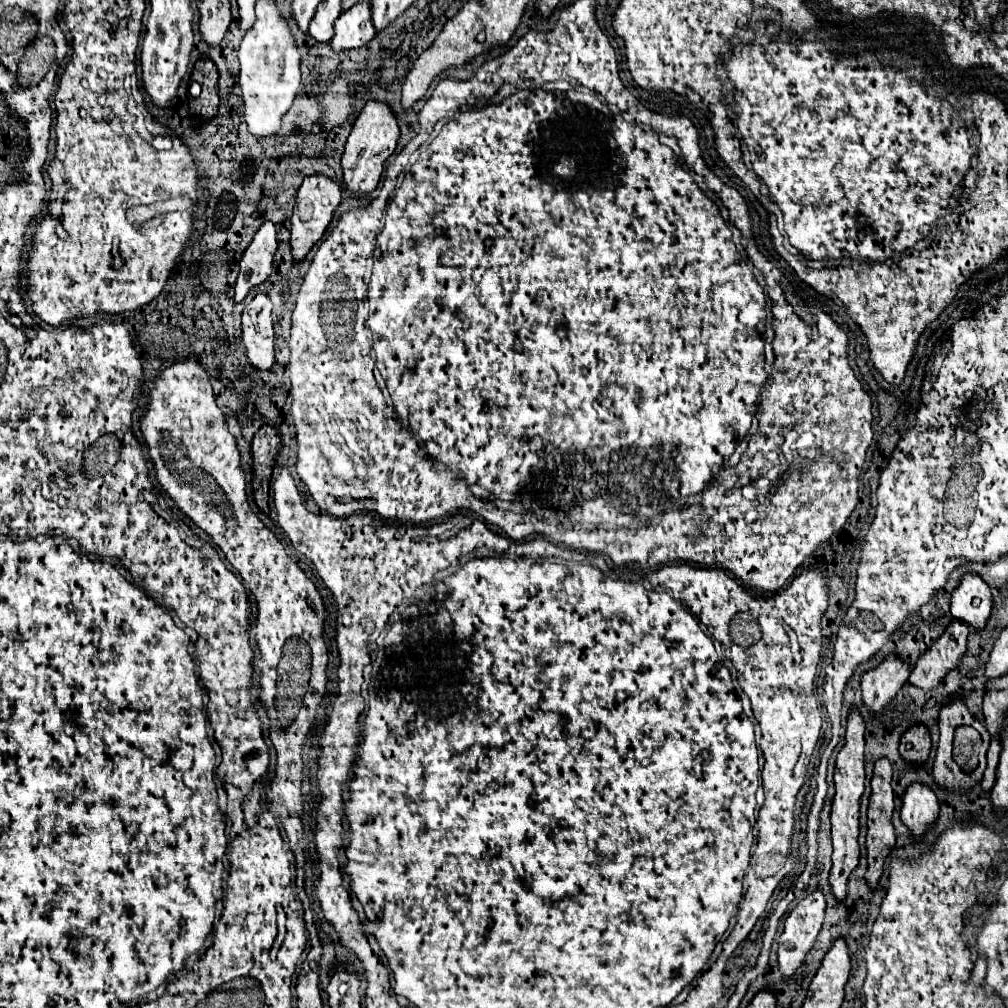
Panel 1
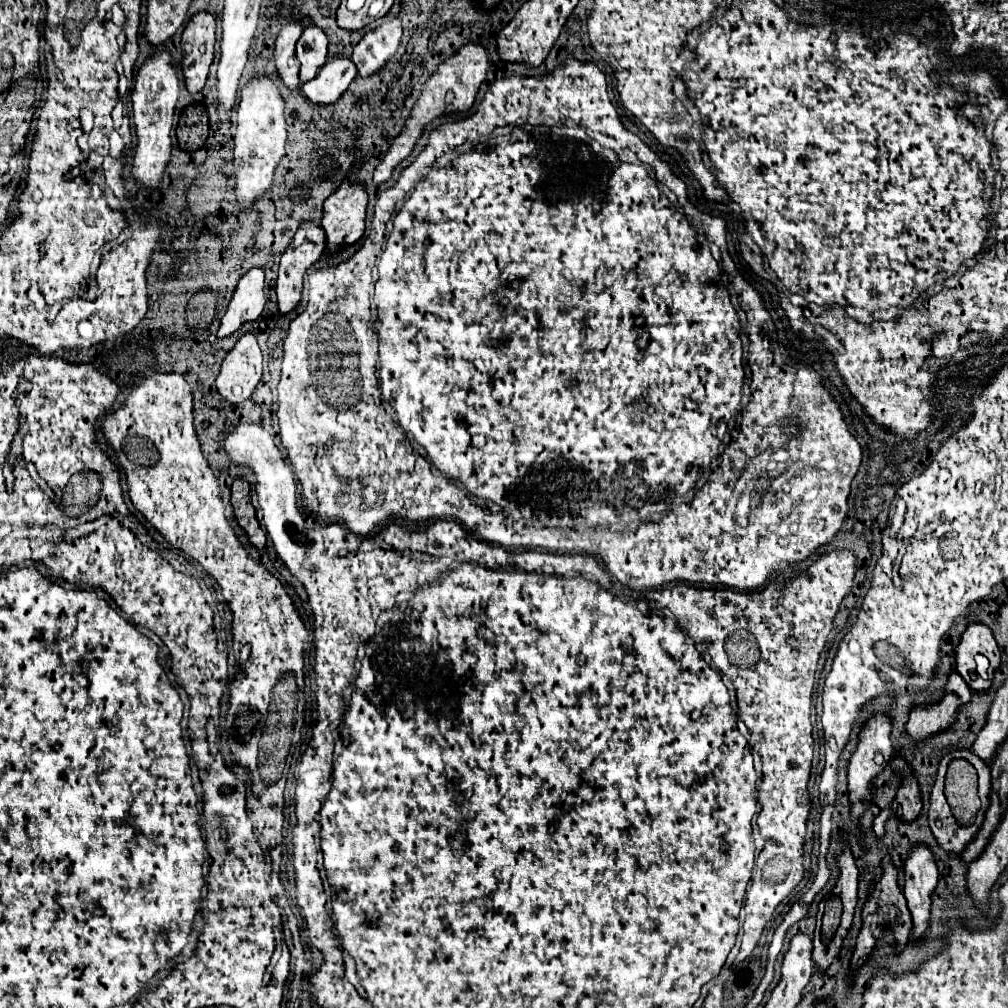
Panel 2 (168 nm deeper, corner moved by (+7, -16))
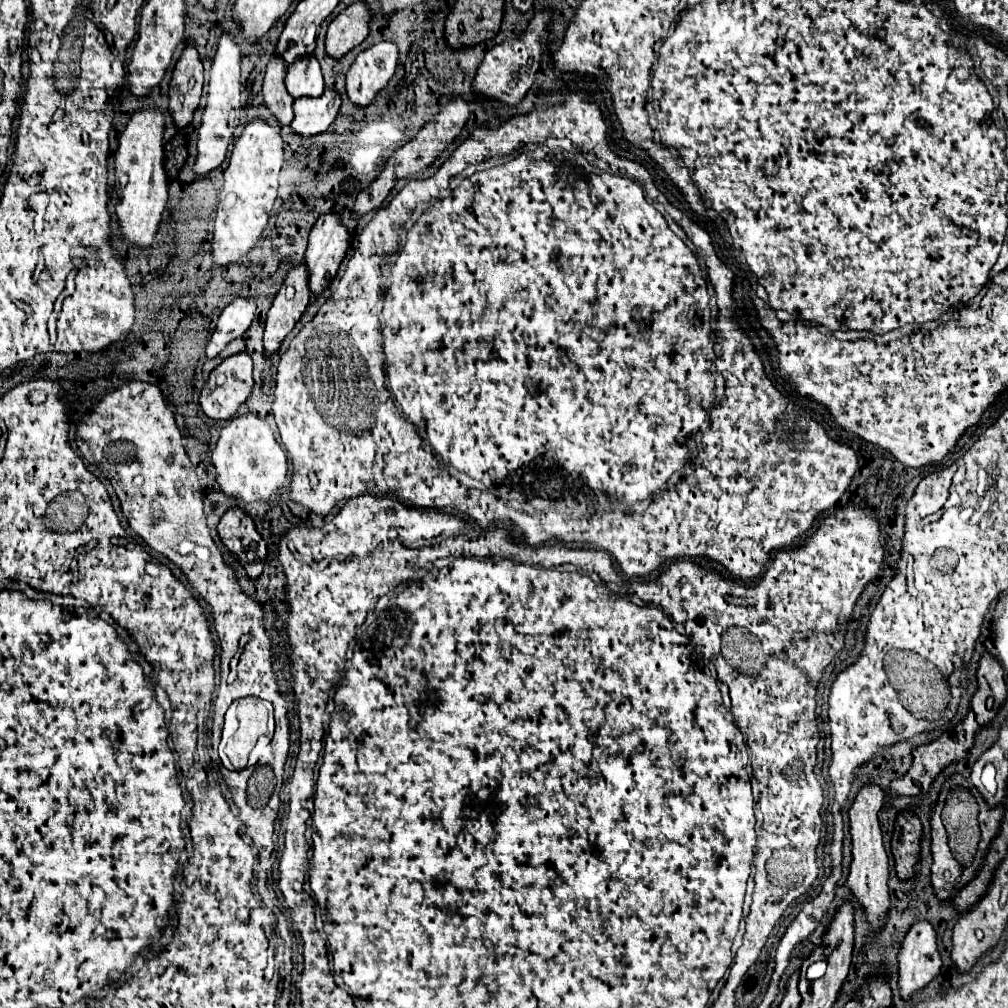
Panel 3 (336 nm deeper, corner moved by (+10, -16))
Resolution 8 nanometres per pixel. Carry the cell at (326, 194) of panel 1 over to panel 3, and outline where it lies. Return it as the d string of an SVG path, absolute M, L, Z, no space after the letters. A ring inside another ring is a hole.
M304 262L292 266L274 296L266 318L264 330L264 350L266 356L274 354L280 348L280 342L292 332L294 324L300 320L302 312L310 302L310 286L308 286L308 268Z

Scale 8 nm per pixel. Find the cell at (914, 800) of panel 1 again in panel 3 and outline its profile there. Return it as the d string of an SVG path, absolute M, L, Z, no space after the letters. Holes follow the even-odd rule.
M916 920L898 948L900 994L908 1000L924 988L938 972L942 960L936 950L936 932L928 920Z

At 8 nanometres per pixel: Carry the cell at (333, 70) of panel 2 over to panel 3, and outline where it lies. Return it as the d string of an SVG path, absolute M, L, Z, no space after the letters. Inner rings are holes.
M326 88L322 96L310 98L302 96L294 102L294 120L292 130L302 136L324 132L340 110L340 94L336 90Z

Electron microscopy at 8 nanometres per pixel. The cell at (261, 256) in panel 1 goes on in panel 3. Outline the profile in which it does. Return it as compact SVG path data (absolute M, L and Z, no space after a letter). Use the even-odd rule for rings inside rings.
M234 298L222 310L222 314L218 318L216 330L212 332L210 344L206 348L206 356L216 358L230 340L242 336L250 328L254 316L256 316L256 300L254 298Z

